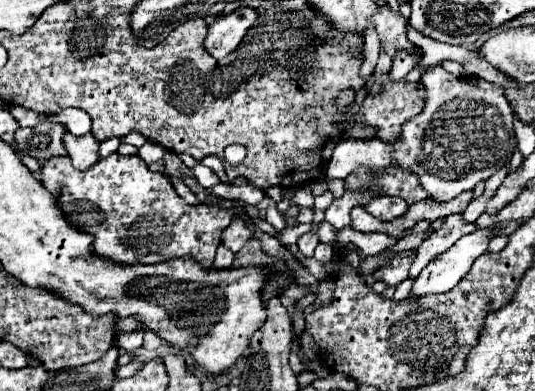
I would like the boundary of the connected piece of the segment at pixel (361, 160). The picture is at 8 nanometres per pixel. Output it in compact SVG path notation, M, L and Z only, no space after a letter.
M440 65L426 67L422 73L422 85L426 89L426 103L422 113L404 121L402 133L396 141L388 143L378 137L374 139L342 139L332 153L330 163L326 165L326 177L348 177L358 167L366 167L372 175L384 173L388 167L400 167L412 171L422 189L430 193L434 201L450 201L456 199L464 191L472 191L478 181L486 181L498 169L506 167L512 153L516 151L516 137L512 129L512 109L506 101L504 89L500 85L492 85L480 77L454 77L444 71Z

